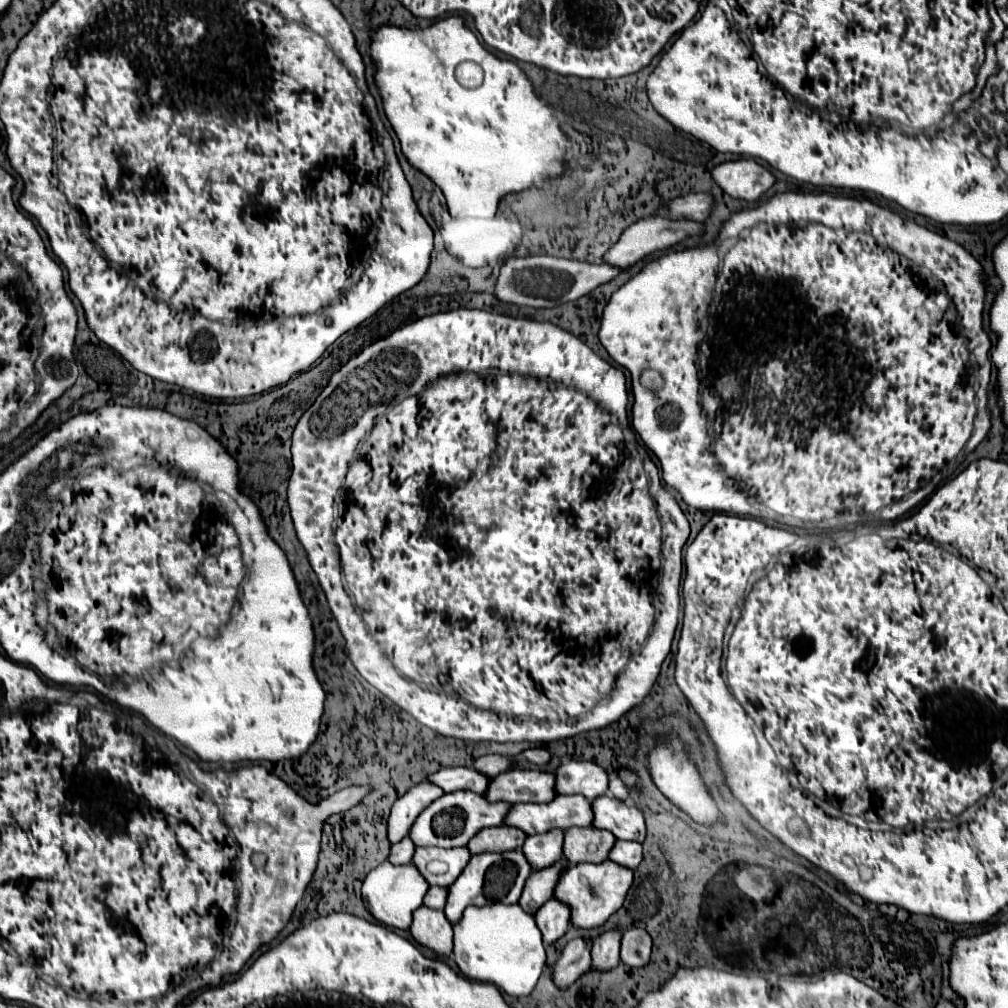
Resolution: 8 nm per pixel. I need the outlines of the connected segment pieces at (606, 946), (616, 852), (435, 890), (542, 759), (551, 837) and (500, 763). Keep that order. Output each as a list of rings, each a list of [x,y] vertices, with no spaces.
[[[620,931],[602,933],[592,943],[592,969],[594,971],[610,971],[620,963]]]
[[[616,841],[608,853],[608,859],[612,859],[614,863],[620,863],[622,867],[636,869],[638,863],[642,861],[642,845],[628,843],[628,841]]]
[[[430,887],[426,897],[424,897],[424,905],[430,909],[444,909],[446,893],[448,893],[446,887]]]
[[[526,749],[522,751],[522,755],[534,765],[544,765],[550,761],[550,753],[546,749]]]
[[[548,831],[548,835],[534,835],[524,841],[522,853],[534,871],[550,867],[562,859],[560,843],[564,841],[564,831]]]
[[[482,755],[472,763],[472,769],[476,769],[478,773],[492,777],[492,775],[500,775],[500,771],[506,771],[510,767],[512,759],[510,757],[502,757],[502,755]]]

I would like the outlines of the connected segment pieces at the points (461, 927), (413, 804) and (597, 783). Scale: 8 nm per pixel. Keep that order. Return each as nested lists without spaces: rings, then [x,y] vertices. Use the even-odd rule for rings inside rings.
[[[520,905],[468,907],[458,925],[454,925],[454,961],[468,979],[492,983],[514,997],[530,995],[544,965],[546,951],[534,915],[522,911]]]
[[[422,781],[408,789],[402,797],[398,797],[388,817],[388,841],[398,843],[400,839],[404,839],[416,817],[440,795],[444,793],[436,785]]]
[[[570,761],[554,771],[554,791],[564,795],[584,795],[588,801],[608,791],[608,773],[590,761]]]

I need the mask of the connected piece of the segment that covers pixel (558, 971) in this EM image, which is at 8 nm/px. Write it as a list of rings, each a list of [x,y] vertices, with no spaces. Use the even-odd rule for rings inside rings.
[[[582,937],[572,939],[552,967],[552,981],[558,989],[568,989],[590,967],[590,947]]]

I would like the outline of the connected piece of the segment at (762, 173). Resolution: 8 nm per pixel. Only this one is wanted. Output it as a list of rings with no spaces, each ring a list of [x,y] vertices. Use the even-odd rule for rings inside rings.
[[[754,159],[720,163],[710,171],[710,175],[724,193],[744,201],[758,201],[776,181],[774,175]]]

